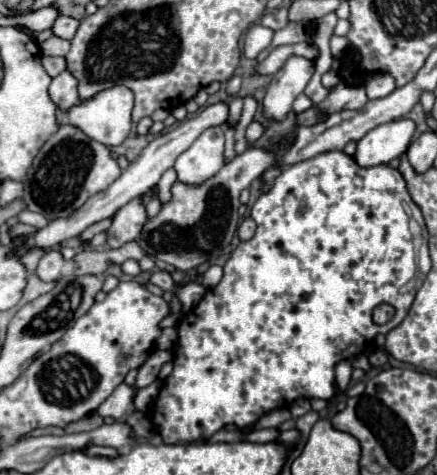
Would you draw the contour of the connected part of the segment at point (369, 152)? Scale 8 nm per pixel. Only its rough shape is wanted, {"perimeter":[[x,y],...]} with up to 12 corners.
{"perimeter":[[411,119],[383,123],[357,143],[361,167],[389,163],[413,139]]}

